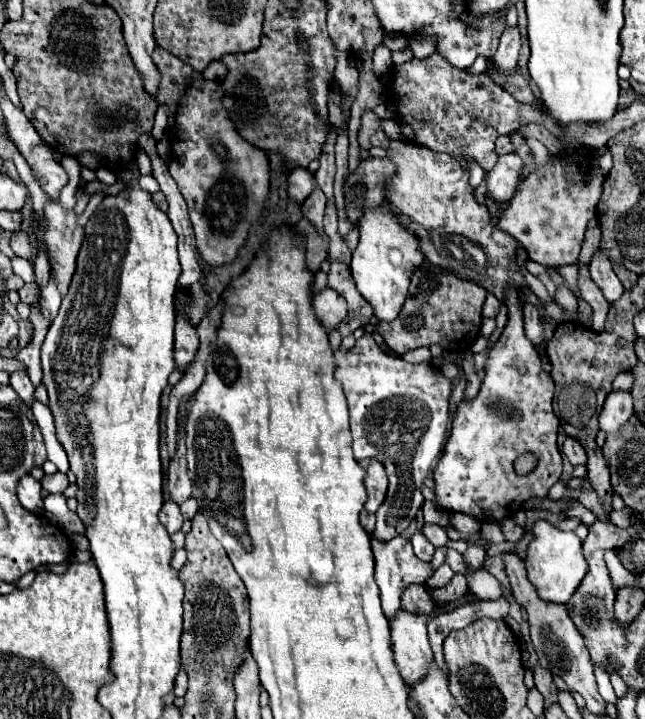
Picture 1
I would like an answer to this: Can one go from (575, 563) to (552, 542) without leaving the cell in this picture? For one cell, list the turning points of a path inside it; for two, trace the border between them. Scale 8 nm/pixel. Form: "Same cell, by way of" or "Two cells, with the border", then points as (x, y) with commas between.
Same cell, by way of (568, 547)

